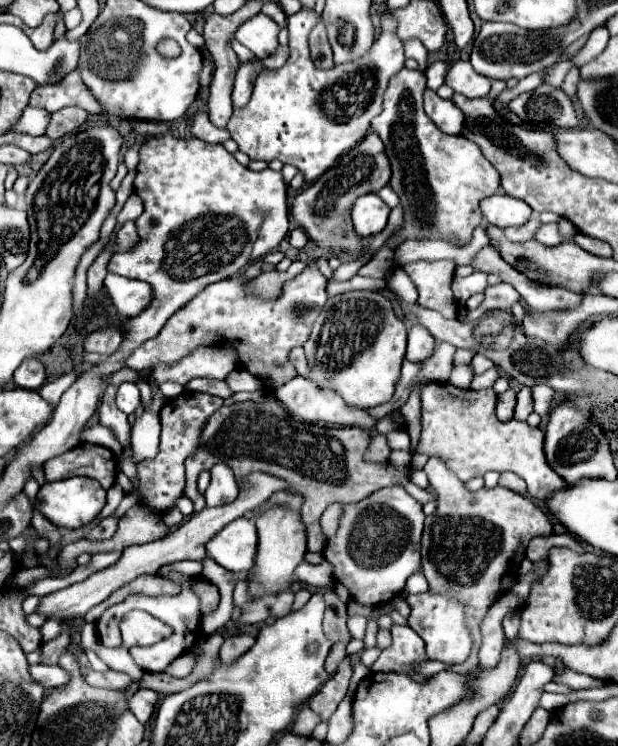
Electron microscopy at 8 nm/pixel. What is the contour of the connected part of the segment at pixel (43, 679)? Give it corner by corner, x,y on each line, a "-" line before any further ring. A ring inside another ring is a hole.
45,664
29,666
29,674
31,674
43,688
47,688
47,690
65,686
65,684
69,682
67,670
63,670
61,666
45,666

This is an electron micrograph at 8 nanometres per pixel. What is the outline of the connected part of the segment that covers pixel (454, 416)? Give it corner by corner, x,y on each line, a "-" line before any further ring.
427,382
421,390
421,440
419,454
435,456
445,460
447,468
455,472
461,482
483,476
489,470
515,472
527,482
527,492
546,500
553,492
565,490
567,484
559,478
545,460
543,454
543,432
531,428
527,422
507,420
499,422
495,416
497,394
493,388
487,390
463,390
449,382

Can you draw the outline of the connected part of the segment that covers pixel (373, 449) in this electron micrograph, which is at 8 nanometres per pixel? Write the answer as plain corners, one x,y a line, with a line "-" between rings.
375,434
375,436
371,438
369,448
365,450
365,458
367,458
367,462
387,464
389,454
391,454
391,448
389,448
389,444
387,444
385,436
383,436
383,434

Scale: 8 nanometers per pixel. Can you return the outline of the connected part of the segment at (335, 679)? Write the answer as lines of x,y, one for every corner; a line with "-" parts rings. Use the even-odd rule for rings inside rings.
345,656
345,660
337,666
337,672
321,686
321,690
315,696
311,696
309,708
327,720
335,712
337,704
345,698
351,674
351,656

